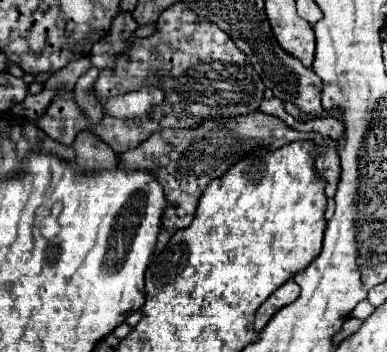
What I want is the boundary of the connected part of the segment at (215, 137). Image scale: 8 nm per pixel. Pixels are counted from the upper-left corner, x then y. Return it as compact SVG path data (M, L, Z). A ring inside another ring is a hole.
M261 111L251 113L251 115L239 115L233 119L209 119L209 121L203 121L195 129L161 129L161 131L153 133L147 141L143 141L139 147L123 153L121 163L125 167L147 169L147 171L155 173L157 179L167 189L169 207L163 213L163 219L167 219L167 221L161 221L161 233L157 239L157 253L173 237L173 231L183 229L193 221L197 201L199 201L203 189L207 187L207 183L211 179L217 179L219 175L223 175L233 163L239 161L239 157L249 153L255 145L267 145L267 147L277 149L277 147L283 147L291 141L303 141L303 139L311 139L313 143L327 143L327 149L319 151L319 155L317 155L317 171L327 179L325 195L333 197L335 189L339 185L339 177L341 177L337 143L329 137L321 137L319 133L295 131L295 129L287 127L281 119L265 115ZM167 175L173 175L179 181L179 187L175 191L171 187L167 187L167 183L165 183Z

